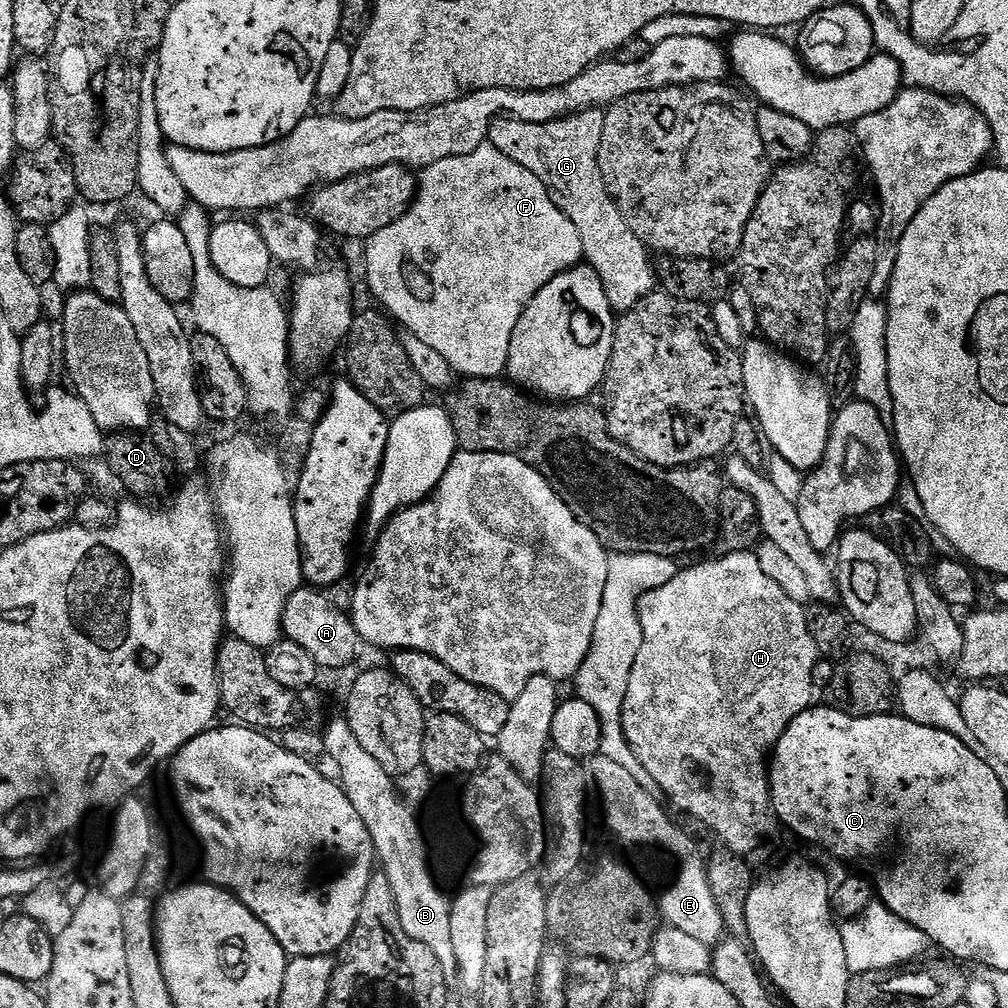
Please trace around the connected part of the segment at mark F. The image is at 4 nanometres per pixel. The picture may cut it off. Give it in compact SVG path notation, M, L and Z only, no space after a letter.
M487 142L478 146L478 150L470 154L458 158L442 158L442 162L434 162L434 166L423 169L418 176L416 199L408 208L408 212L402 214L390 226L386 226L386 230L378 230L378 234L368 237L366 247L368 249L364 252L364 260L368 263L368 288L376 295L377 302L381 304L377 305L403 331L414 334L414 337L426 342L431 349L438 350L438 353L446 358L454 373L474 380L495 380L505 375L514 326L518 326L518 318L522 318L534 294L538 294L538 290L542 290L546 282L550 282L558 274L570 268L575 268L584 260L582 238L578 238L578 230L574 222L570 222L570 218L566 218L566 214L558 210L558 206L550 198L543 182L534 178L534 174L530 174L526 166L518 166L514 158L506 158L502 150L498 150L493 144Z

